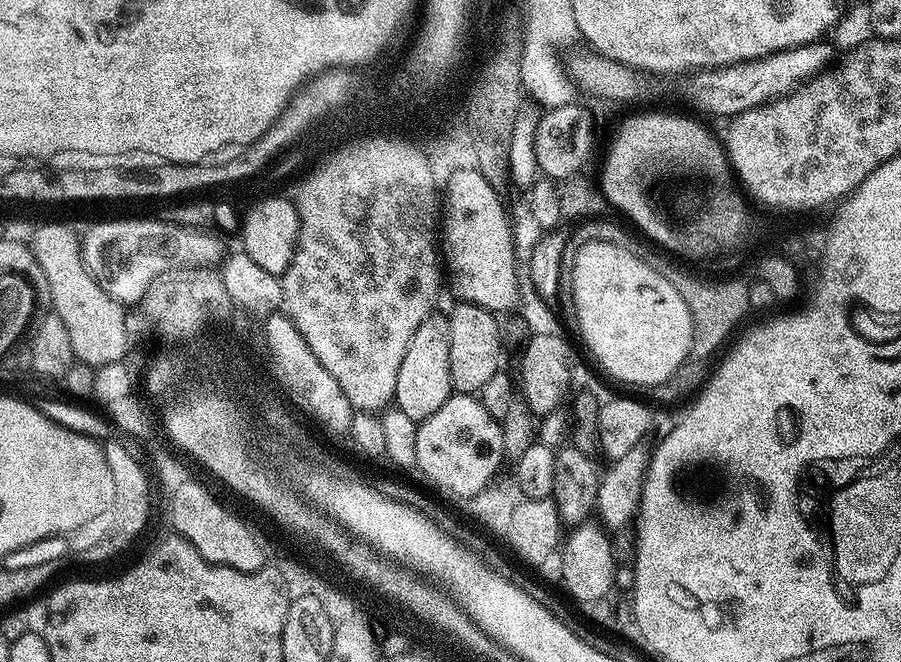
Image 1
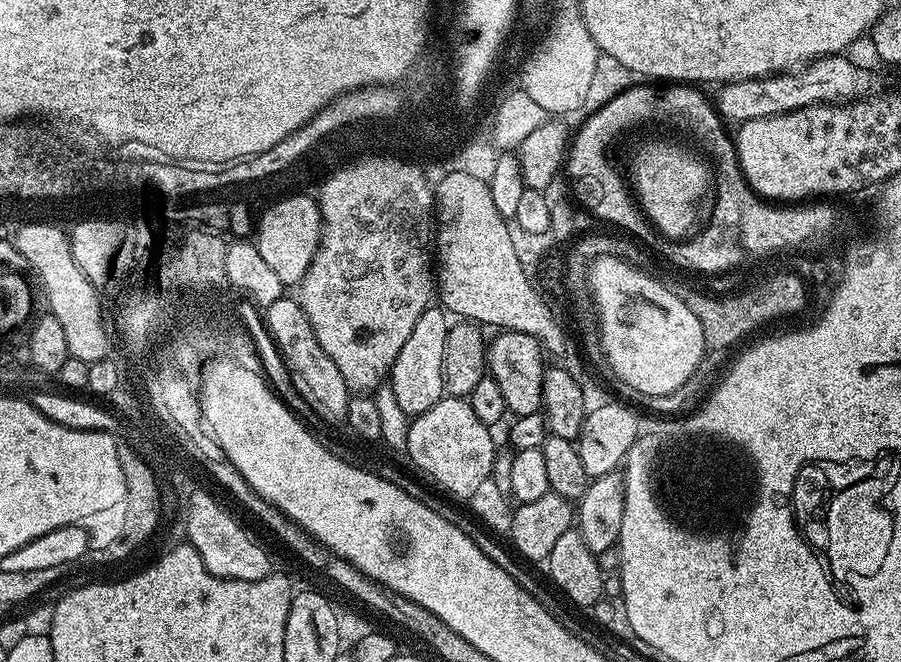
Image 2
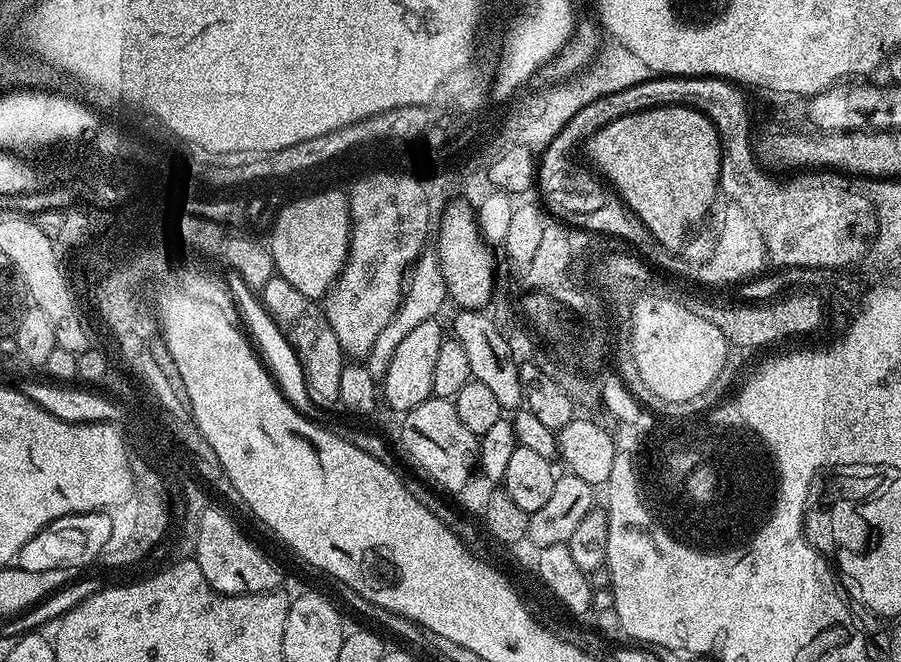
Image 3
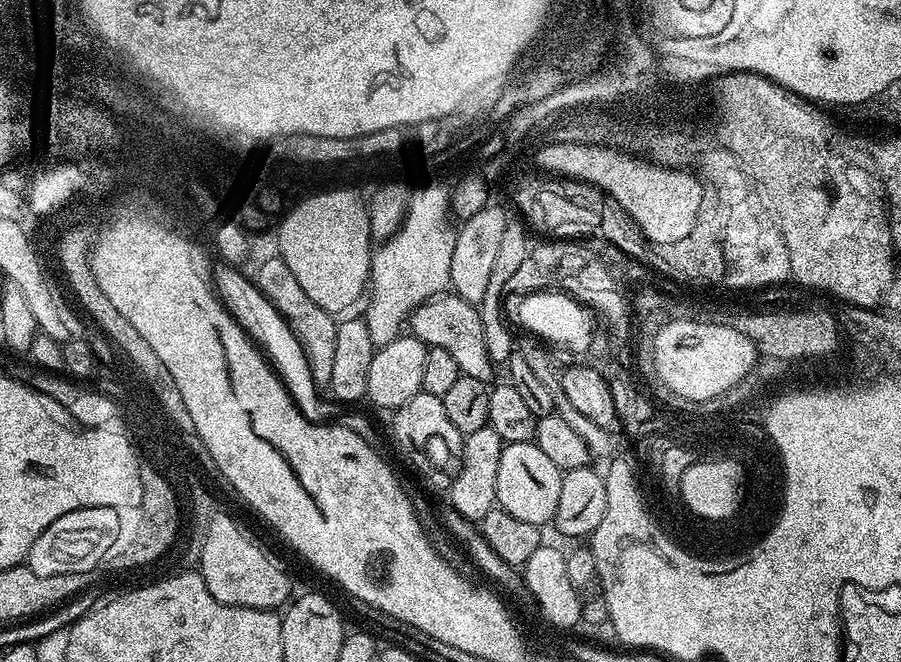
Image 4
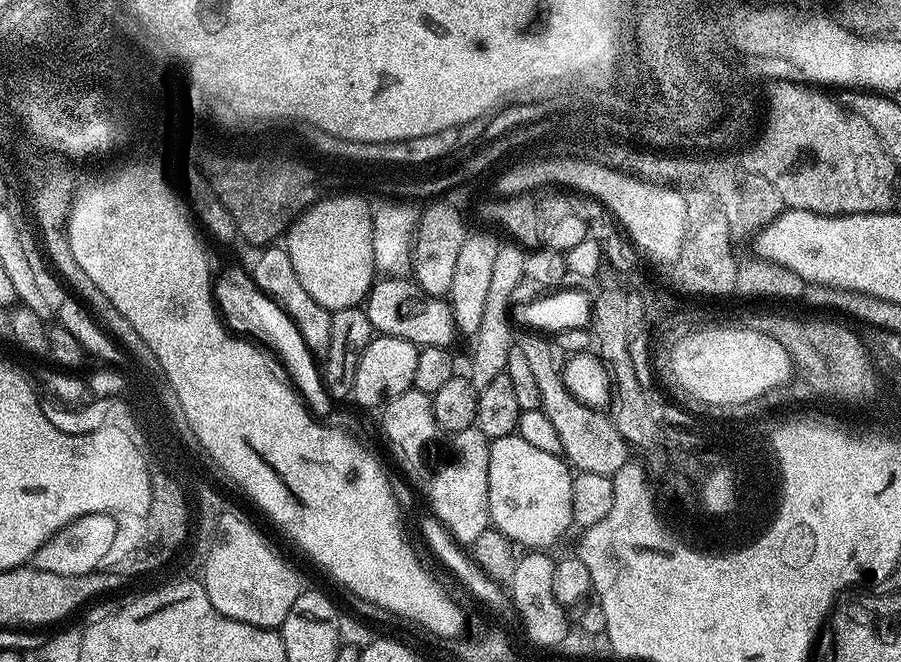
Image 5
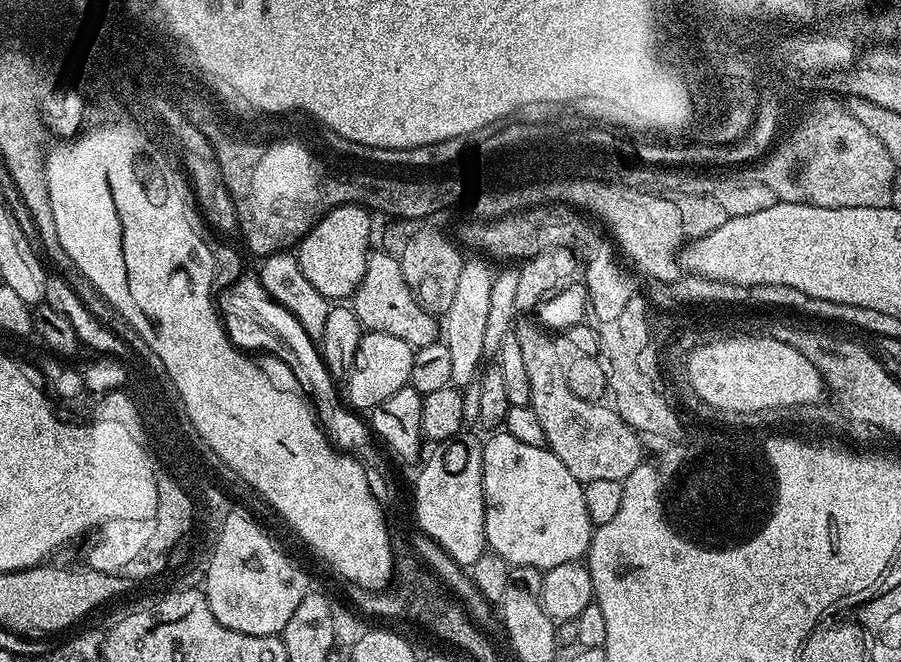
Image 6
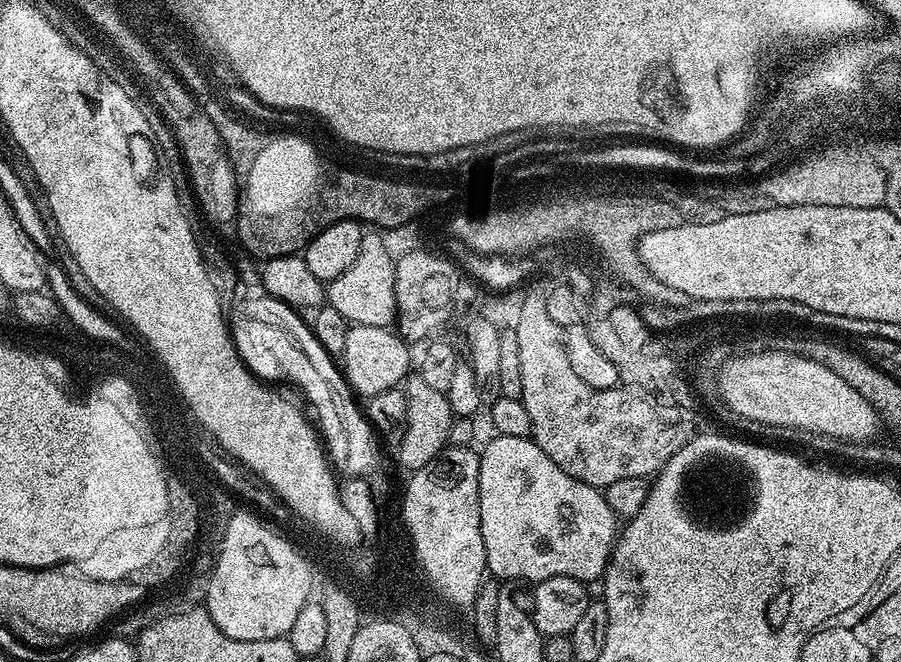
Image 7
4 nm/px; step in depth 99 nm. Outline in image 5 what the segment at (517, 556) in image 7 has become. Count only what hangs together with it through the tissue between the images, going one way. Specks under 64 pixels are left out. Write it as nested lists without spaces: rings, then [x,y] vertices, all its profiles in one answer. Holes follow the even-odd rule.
[[[518,434],[490,443],[488,509],[491,527],[506,534],[517,546],[548,550],[572,524],[572,478],[569,465],[560,456],[545,454]]]

